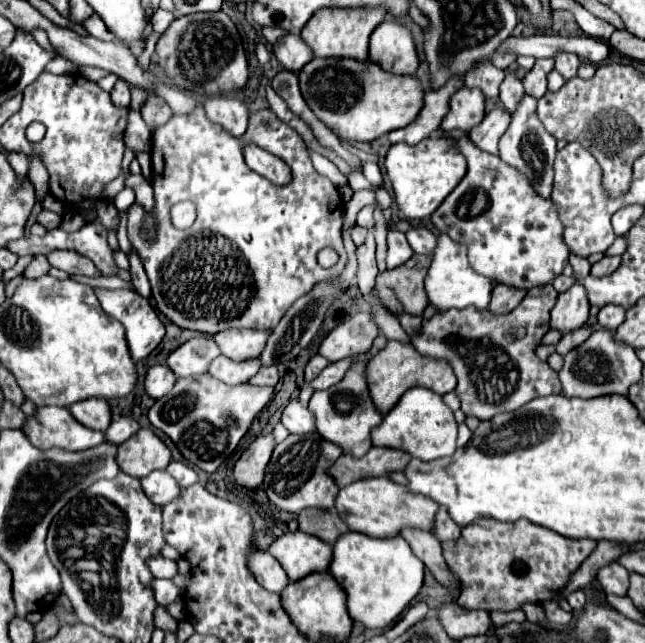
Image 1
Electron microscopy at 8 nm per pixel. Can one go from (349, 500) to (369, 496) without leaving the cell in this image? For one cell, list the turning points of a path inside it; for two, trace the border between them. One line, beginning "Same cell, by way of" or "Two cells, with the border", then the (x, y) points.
Same cell, by way of (355, 505)

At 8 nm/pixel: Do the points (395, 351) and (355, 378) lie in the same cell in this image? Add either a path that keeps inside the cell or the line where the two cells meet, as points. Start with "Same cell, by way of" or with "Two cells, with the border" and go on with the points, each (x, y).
Two cells, with the border (383, 348), (368, 363), (367, 373), (369, 392), (373, 402), (376, 404), (377, 410), (384, 415)

